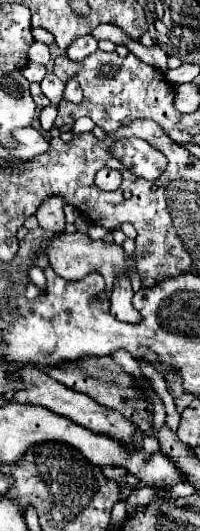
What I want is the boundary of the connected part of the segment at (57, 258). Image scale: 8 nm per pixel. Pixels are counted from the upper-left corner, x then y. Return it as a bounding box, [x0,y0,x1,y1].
[46,233,124,298]

